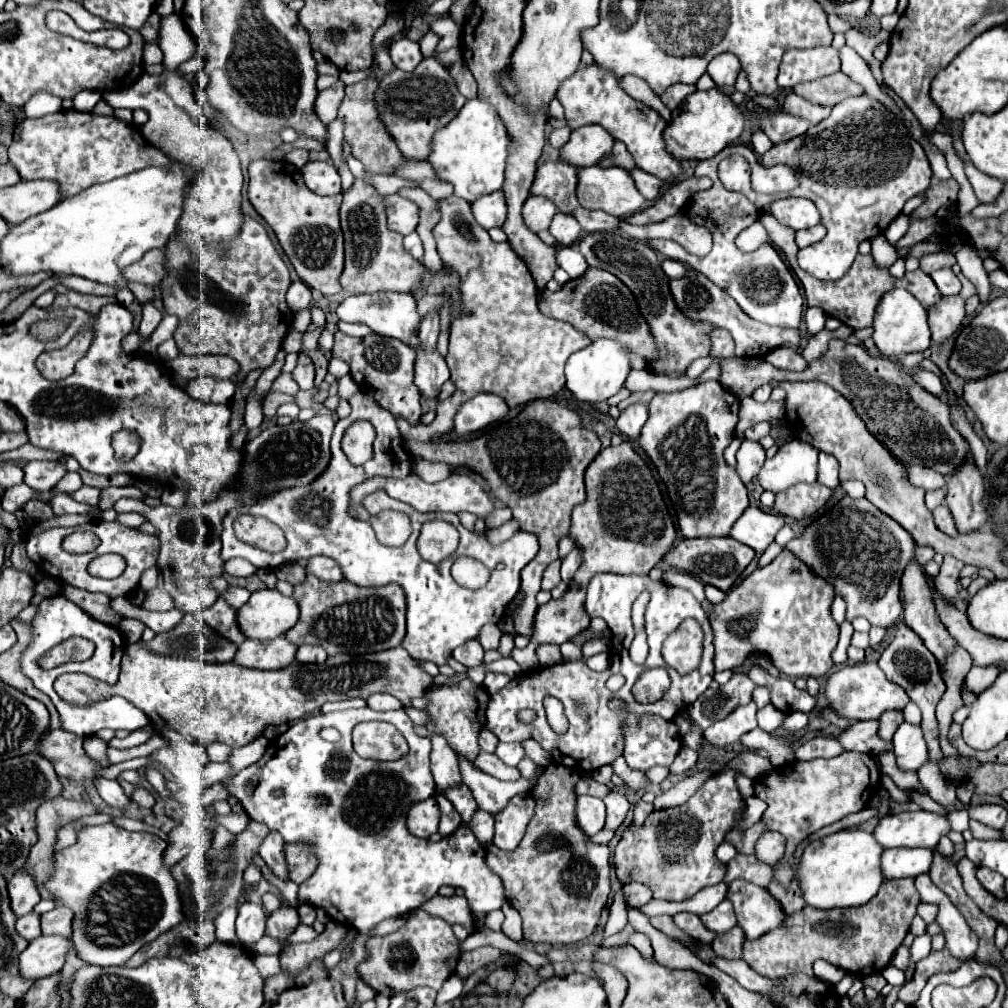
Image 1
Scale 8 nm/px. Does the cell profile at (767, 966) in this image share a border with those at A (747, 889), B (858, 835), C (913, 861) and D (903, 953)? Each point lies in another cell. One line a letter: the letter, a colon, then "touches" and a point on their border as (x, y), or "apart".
A: touches (768, 932)
B: touches (847, 907)
C: touches (900, 877)
D: touches (894, 953)

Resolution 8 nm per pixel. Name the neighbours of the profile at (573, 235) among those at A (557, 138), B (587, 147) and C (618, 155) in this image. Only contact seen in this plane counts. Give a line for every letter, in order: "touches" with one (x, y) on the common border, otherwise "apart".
A: apart
B: apart
C: apart

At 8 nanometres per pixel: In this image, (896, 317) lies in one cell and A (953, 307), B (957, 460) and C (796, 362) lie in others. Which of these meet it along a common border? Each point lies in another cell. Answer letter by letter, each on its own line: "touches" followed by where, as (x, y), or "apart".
A: touches (928, 325)
B: touches (887, 356)
C: apart

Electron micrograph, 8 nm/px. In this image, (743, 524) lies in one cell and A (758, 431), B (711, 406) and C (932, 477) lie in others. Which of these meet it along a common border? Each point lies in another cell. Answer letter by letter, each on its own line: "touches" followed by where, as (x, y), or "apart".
A: apart
B: touches (738, 518)
C: apart

